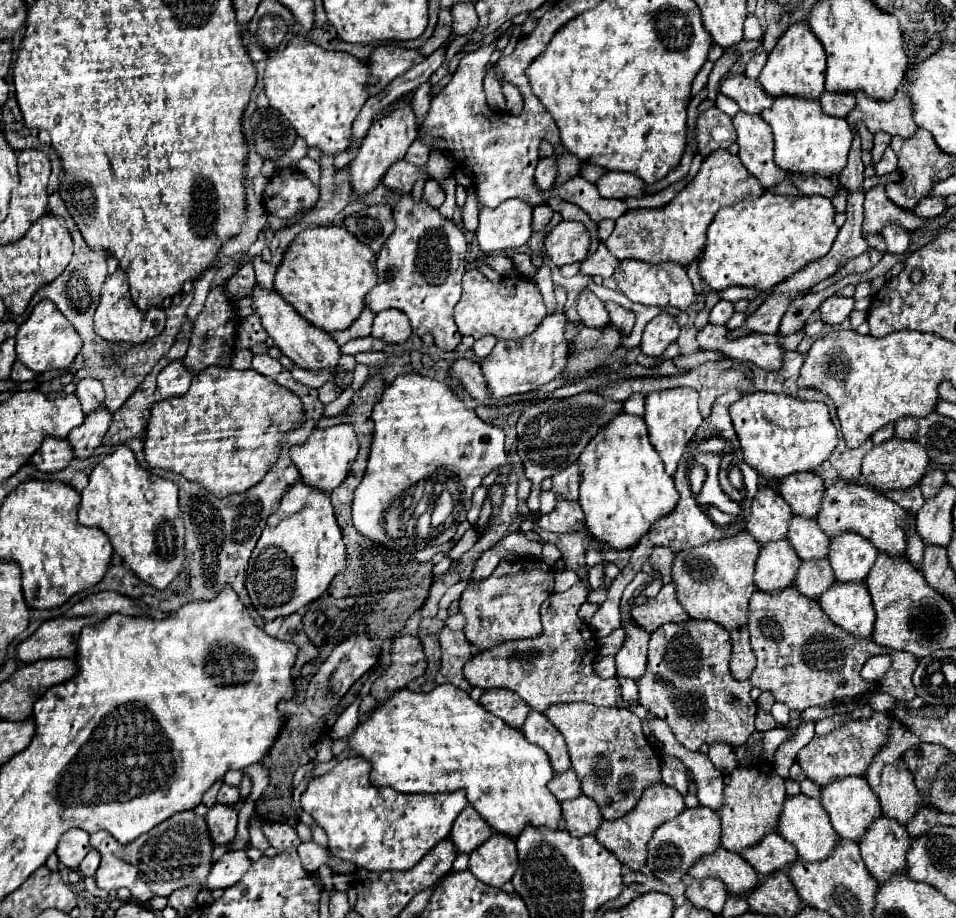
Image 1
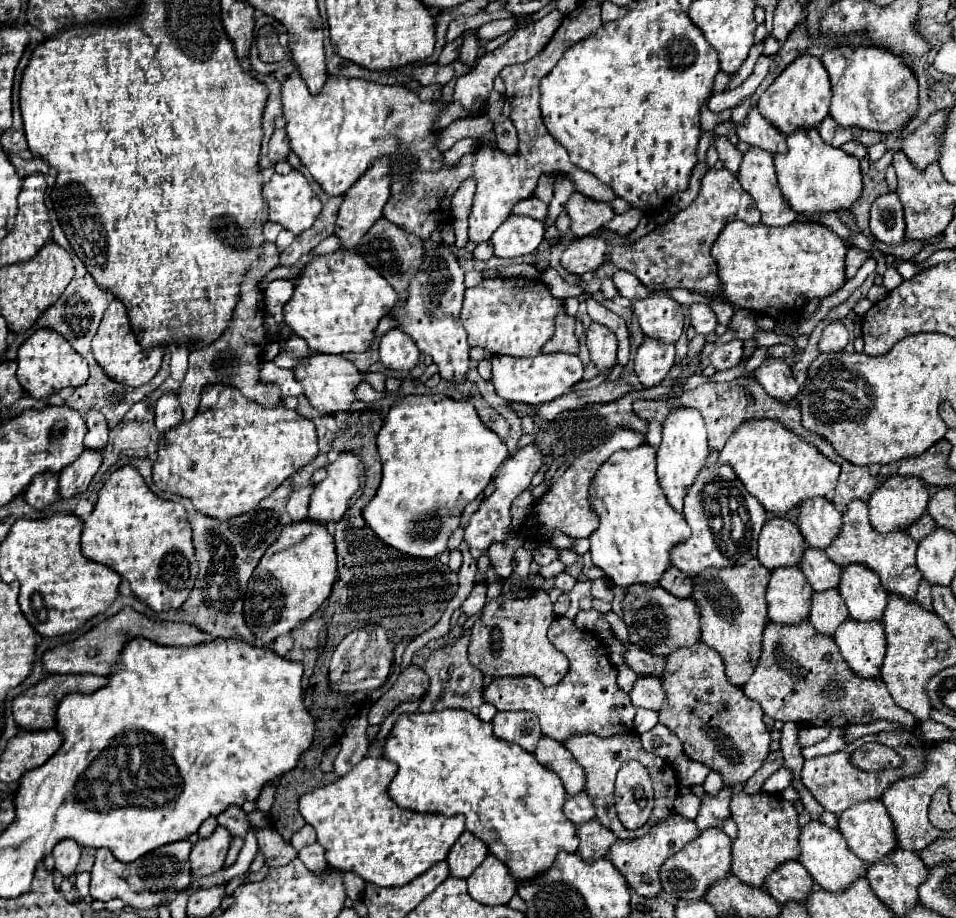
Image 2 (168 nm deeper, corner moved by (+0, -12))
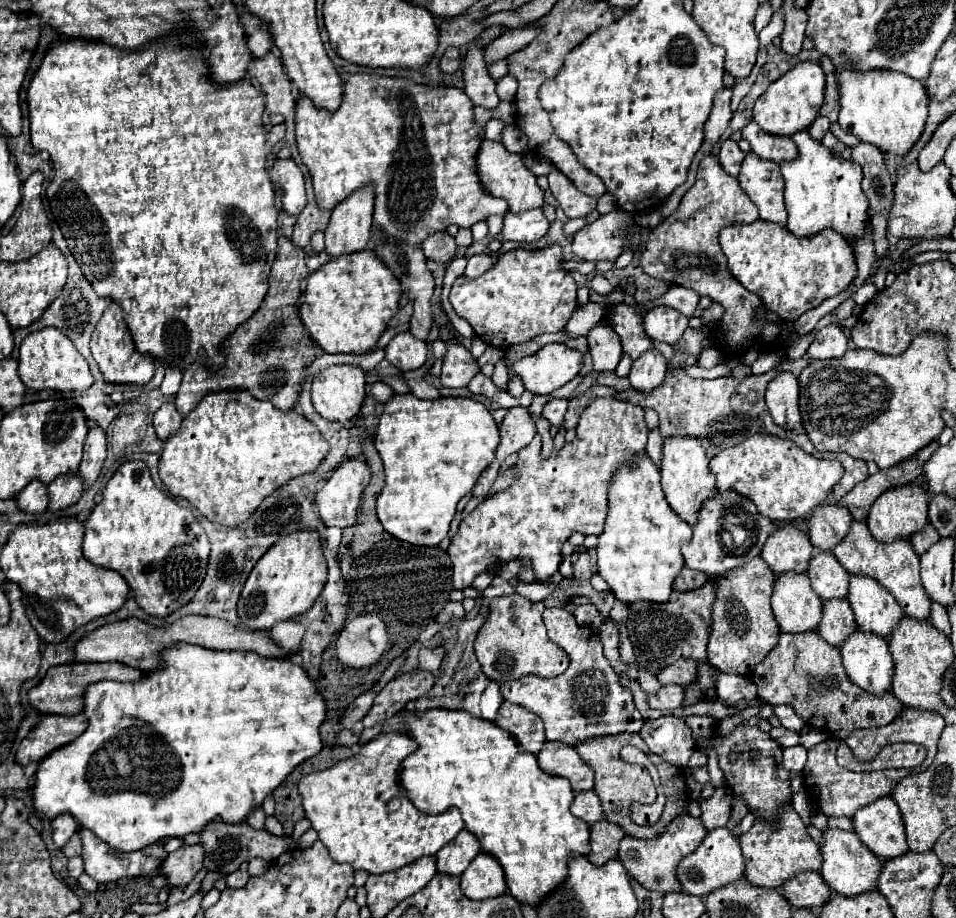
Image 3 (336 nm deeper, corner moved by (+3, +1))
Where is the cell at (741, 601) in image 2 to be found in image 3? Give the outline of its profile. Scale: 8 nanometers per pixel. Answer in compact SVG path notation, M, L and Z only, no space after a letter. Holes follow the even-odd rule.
M754 557L754 561L748 561L742 569L734 569L734 573L726 573L714 581L718 583L718 597L714 601L708 663L722 673L750 677L754 667L778 645L780 627L770 607L776 577L770 569L766 569L766 563L760 557Z

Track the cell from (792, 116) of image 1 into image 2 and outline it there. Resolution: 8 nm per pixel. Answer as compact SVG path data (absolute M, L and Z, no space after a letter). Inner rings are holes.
M799 128L791 132L787 136L787 152L775 154L775 170L779 188L785 194L789 206L803 216L851 208L863 188L859 160L843 148L825 144L817 128Z

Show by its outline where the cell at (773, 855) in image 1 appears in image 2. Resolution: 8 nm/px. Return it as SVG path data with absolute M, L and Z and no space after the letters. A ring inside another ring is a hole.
M785 862L777 866L767 878L765 878L765 890L779 902L791 902L799 900L805 902L807 894L813 890L813 878L799 862Z

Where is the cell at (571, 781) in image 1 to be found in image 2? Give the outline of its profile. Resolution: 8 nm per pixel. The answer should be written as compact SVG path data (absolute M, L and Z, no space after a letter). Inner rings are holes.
M579 792L575 796L569 796L563 804L563 814L565 818L569 818L571 822L579 824L579 822L587 822L591 818L595 818L595 808L591 798L585 792Z

